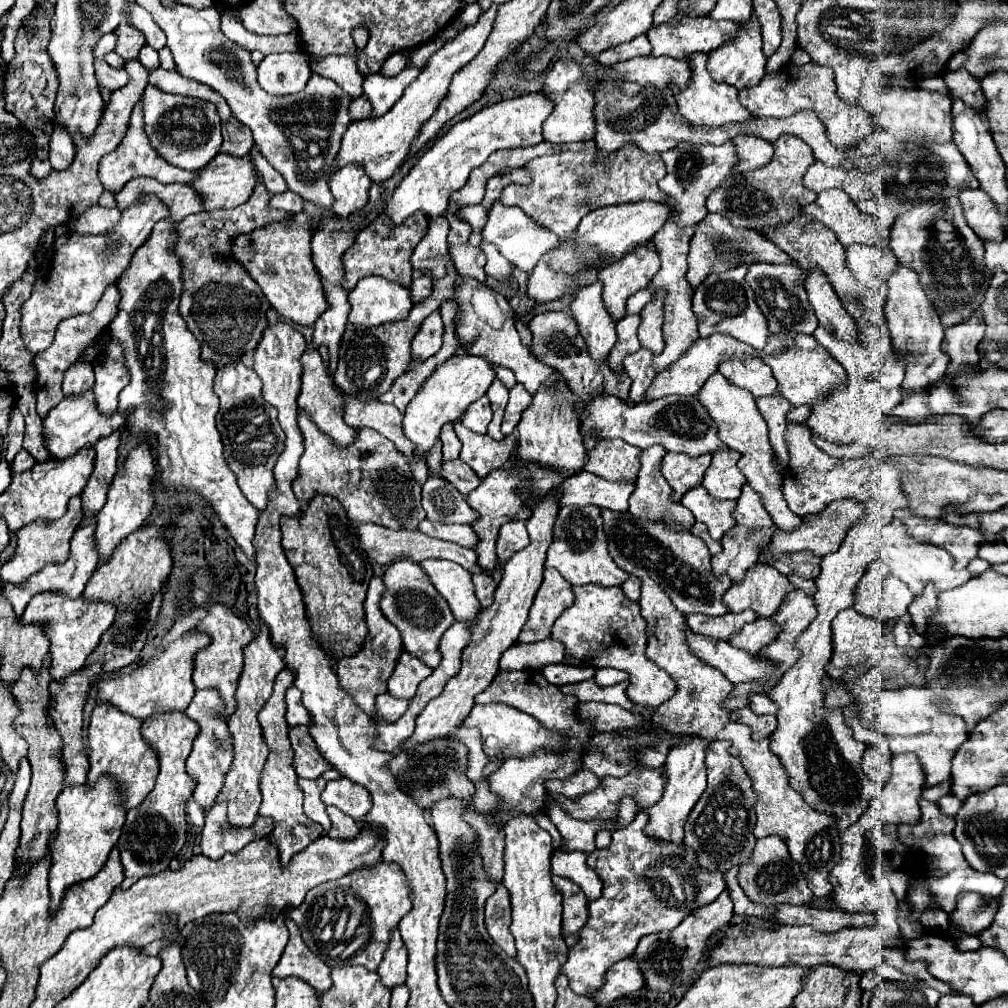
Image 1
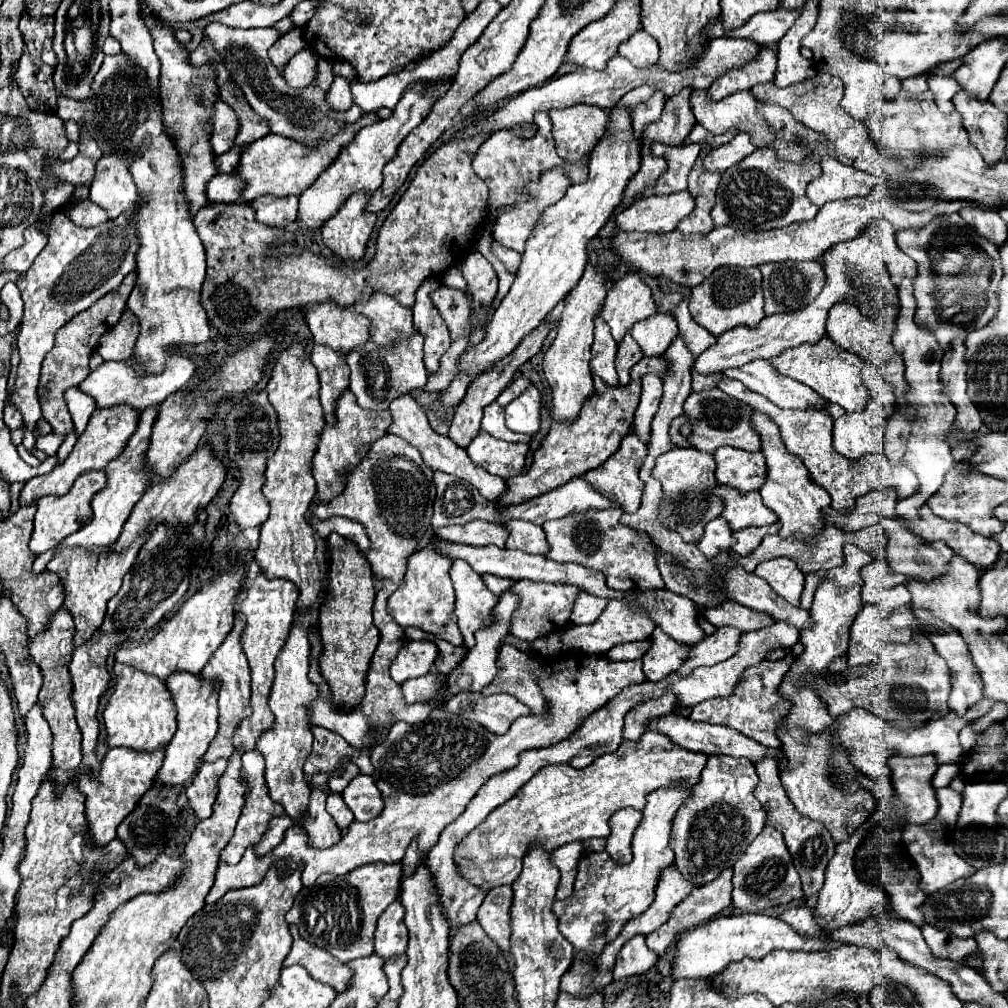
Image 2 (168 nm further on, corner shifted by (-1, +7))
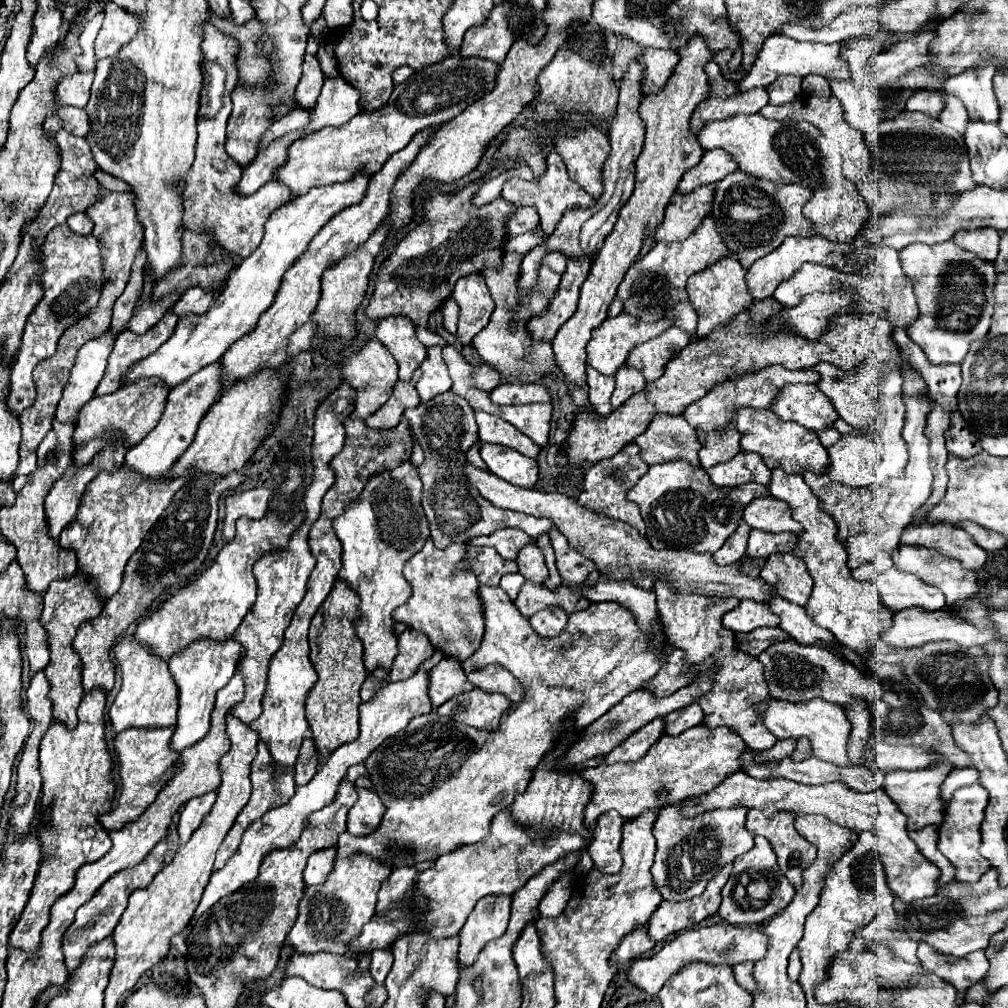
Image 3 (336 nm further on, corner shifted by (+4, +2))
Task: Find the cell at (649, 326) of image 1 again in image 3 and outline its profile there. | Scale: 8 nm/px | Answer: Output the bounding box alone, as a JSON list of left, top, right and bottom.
[627,327,689,381]

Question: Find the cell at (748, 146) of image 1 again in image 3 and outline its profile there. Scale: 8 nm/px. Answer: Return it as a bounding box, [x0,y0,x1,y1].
[679,149,737,193]

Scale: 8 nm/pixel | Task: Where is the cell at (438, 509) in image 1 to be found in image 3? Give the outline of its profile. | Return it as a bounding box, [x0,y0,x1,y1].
[405,391,553,547]

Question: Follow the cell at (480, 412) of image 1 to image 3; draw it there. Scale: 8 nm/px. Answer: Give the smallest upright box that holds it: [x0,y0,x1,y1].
[475,411,541,459]

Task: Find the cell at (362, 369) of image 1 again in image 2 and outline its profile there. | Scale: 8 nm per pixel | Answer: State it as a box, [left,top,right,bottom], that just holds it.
[348,334,428,410]

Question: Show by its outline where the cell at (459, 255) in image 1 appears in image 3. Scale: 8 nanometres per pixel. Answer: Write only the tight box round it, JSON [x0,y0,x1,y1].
[453,273,493,343]

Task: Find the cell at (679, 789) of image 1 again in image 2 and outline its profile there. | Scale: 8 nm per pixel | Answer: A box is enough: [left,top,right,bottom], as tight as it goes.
[554,784,690,996]

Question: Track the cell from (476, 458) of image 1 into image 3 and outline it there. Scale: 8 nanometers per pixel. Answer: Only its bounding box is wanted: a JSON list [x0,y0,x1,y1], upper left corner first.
[481,445,537,489]

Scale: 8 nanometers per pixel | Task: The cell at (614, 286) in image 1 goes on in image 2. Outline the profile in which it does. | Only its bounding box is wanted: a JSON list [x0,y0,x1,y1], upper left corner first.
[602,272,656,342]

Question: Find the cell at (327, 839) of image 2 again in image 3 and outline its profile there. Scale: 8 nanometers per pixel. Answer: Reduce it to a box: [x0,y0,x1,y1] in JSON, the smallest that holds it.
[305,846,336,885]

